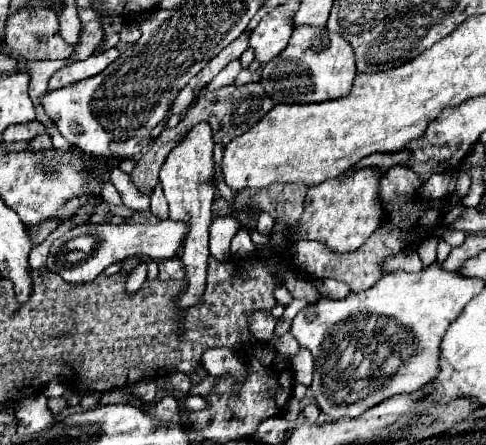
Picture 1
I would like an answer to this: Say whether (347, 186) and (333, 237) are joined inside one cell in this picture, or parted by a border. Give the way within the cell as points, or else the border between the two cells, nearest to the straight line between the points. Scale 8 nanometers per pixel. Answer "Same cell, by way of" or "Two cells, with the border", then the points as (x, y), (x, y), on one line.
Same cell, by way of (346, 207), (343, 231)

